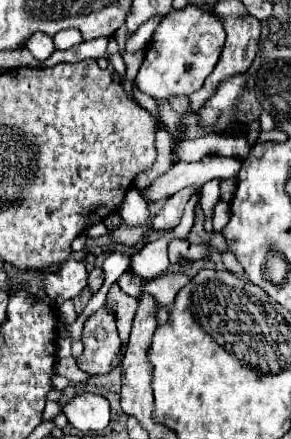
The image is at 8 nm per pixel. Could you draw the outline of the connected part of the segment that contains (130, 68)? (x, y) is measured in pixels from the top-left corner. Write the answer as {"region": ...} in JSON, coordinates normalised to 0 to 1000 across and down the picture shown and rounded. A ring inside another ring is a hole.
{"region":[[[491,116],[423,121],[416,130],[423,130],[423,139],[430,139],[430,175],[423,175],[416,194],[443,221],[460,226],[450,189],[457,189],[457,180],[464,180],[464,162],[478,157],[478,144],[491,139]]]}

